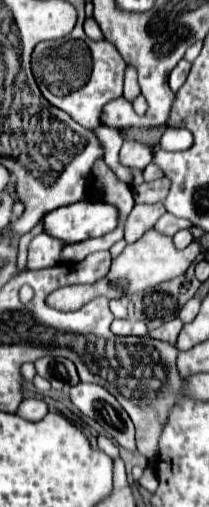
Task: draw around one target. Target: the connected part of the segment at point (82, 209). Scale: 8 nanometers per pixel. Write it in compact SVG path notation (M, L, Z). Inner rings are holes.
M82 199L80 203L58 207L42 217L44 233L64 243L80 243L102 237L116 227L116 209L112 205Z

